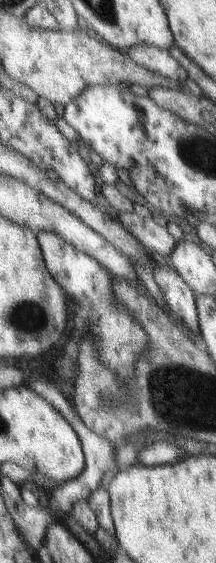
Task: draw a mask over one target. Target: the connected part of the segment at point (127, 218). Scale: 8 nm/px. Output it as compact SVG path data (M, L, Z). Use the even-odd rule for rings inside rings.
M123 212L117 219L147 248L149 252L171 257L179 241L167 231L167 226L159 225L153 217L141 217L134 212Z

